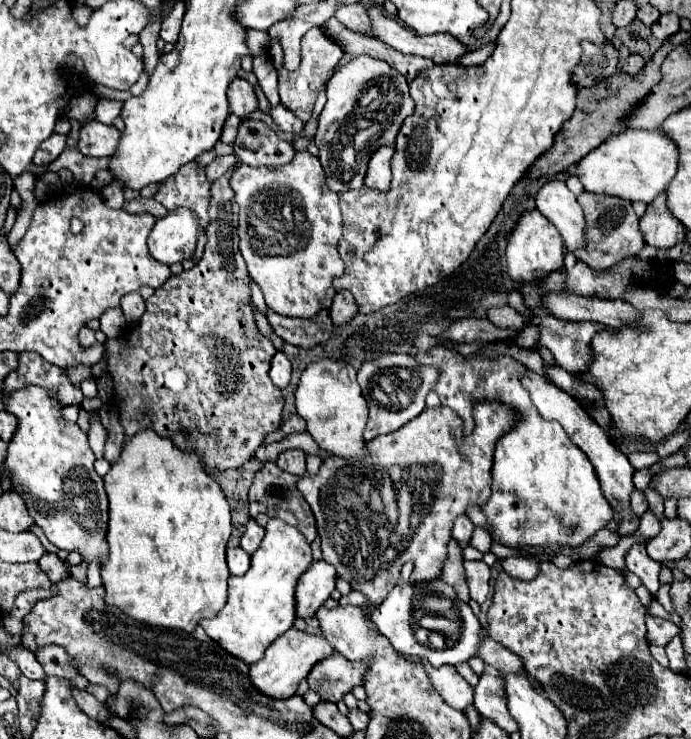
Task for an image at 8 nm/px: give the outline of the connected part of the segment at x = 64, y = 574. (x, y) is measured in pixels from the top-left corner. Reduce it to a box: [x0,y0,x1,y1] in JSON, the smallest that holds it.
[39,552,69,582]

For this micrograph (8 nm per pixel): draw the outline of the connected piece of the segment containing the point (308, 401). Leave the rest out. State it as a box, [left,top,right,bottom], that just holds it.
[295,360,369,458]

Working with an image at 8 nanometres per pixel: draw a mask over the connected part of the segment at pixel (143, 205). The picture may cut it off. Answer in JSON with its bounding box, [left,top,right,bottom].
[123,198,167,218]

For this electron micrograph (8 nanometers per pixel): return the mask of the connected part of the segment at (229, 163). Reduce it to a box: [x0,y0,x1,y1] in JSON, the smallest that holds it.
[207,154,237,182]

